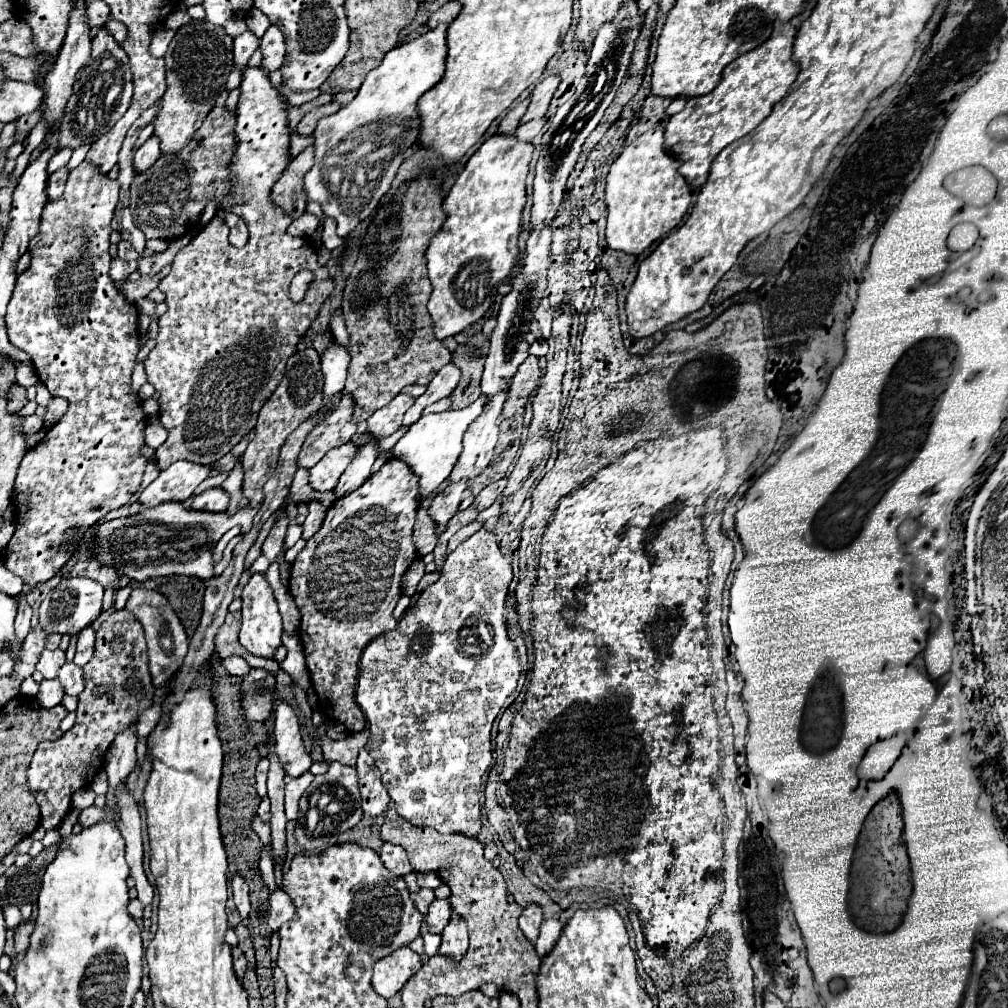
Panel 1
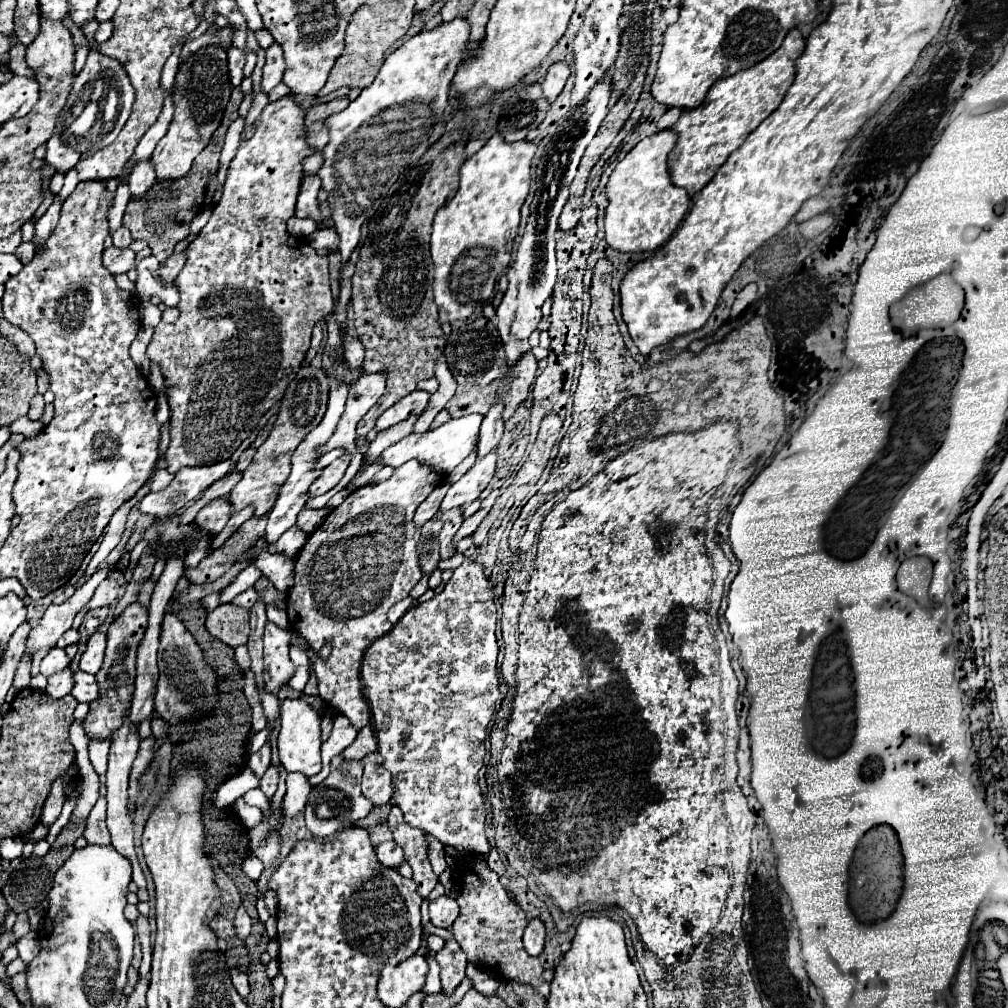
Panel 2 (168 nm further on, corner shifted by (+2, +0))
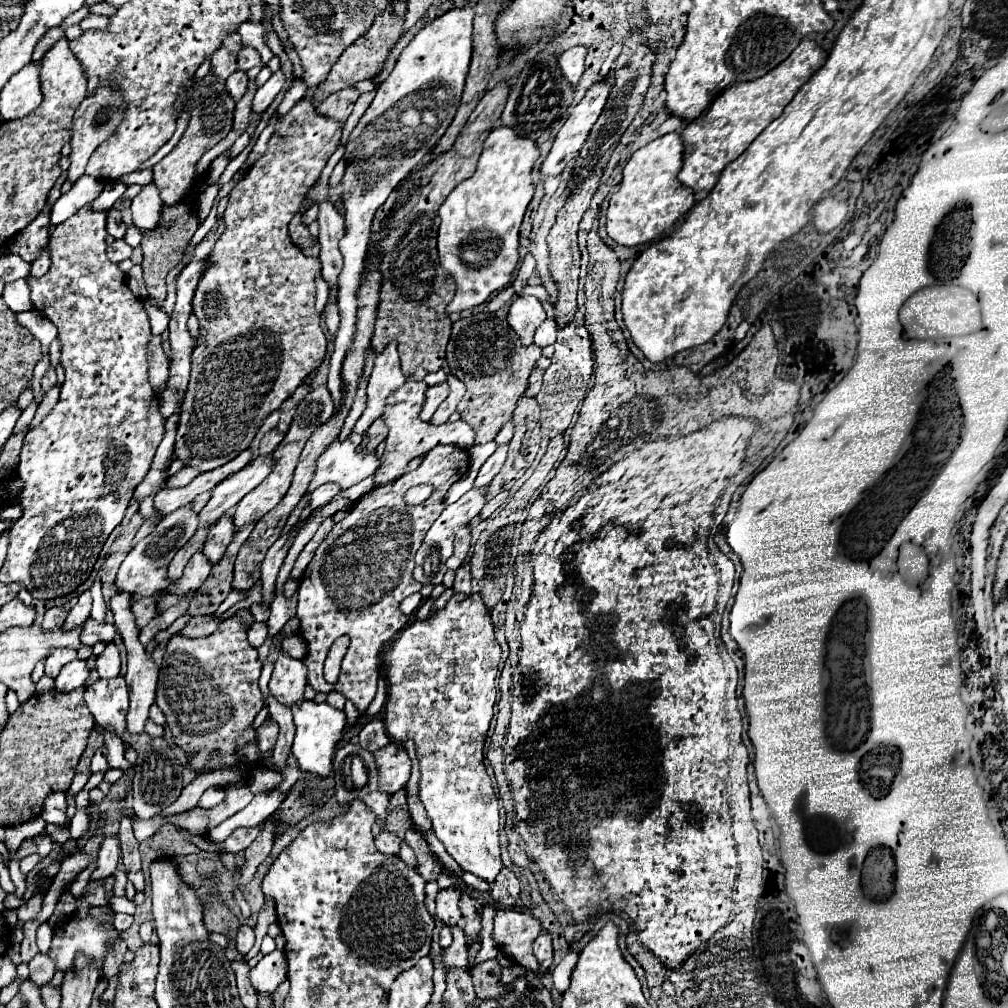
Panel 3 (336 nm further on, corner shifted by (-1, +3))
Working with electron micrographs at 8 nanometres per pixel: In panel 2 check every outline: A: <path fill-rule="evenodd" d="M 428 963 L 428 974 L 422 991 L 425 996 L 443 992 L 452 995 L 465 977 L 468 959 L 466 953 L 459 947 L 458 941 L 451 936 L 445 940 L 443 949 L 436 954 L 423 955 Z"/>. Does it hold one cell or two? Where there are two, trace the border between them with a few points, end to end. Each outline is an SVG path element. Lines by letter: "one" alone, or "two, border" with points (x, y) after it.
A: two, border (435, 954), (435, 959), (440, 967), (441, 991)

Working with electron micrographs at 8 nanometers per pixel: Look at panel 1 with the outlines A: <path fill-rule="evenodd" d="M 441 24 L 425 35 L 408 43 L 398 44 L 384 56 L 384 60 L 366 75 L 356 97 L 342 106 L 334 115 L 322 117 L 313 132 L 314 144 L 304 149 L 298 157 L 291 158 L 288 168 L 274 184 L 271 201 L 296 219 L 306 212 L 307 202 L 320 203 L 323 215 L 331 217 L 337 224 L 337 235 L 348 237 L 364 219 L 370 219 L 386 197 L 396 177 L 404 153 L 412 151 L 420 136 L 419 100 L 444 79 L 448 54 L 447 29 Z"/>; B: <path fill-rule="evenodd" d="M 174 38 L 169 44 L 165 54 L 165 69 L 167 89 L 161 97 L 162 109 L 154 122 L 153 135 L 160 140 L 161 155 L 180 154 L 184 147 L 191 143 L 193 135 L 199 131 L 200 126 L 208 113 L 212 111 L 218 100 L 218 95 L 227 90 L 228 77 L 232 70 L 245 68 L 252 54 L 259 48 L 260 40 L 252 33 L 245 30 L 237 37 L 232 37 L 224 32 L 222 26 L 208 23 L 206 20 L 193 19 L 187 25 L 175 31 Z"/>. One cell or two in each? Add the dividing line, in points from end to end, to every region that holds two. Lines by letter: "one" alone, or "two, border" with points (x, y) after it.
A: two, border (313, 145), (313, 164), (304, 175), (302, 181), (307, 201)
B: two, border (233, 39), (232, 57), (233, 63), (236, 66)

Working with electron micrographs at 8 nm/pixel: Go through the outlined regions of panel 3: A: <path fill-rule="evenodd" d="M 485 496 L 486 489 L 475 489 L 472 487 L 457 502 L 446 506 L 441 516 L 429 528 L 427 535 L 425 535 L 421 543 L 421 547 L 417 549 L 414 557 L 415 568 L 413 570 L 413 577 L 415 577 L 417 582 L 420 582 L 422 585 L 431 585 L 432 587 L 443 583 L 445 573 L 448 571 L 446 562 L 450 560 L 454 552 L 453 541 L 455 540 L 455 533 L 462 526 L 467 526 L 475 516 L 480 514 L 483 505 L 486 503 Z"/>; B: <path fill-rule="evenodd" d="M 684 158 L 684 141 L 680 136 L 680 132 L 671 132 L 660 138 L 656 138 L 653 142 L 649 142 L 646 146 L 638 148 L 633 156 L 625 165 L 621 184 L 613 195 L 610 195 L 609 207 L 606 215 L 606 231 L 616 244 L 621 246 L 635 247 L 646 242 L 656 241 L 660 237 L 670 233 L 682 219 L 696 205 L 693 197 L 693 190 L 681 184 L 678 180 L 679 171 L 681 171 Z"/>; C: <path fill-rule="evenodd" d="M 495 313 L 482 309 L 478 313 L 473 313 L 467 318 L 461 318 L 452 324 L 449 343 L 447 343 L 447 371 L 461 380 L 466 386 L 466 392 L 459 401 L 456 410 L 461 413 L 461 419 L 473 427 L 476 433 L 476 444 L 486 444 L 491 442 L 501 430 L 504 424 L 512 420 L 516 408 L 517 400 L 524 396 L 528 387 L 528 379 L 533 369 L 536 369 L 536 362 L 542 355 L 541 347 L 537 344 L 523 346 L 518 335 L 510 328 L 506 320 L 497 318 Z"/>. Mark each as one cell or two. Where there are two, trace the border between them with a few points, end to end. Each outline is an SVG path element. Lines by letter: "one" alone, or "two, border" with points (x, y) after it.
A: one
B: one
C: one

